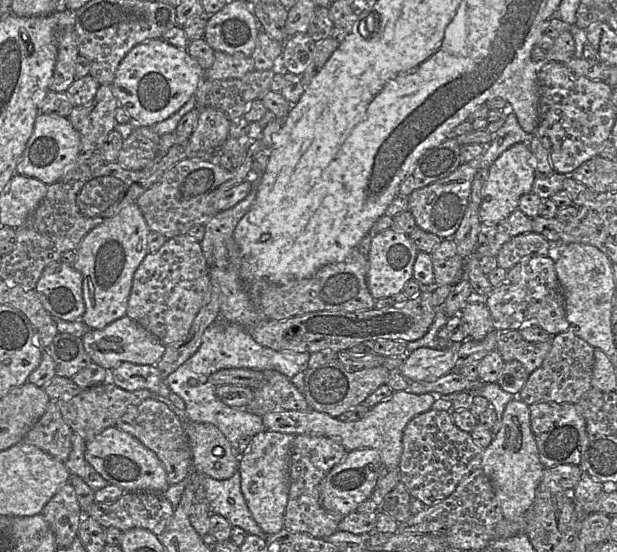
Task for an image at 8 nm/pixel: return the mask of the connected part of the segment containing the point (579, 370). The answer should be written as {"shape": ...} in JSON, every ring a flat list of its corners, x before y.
{"shape":[[570,326,565,332,551,338,552,346,543,363,528,377,525,385,518,394,518,398,528,406,540,402,578,403,582,395,592,389,591,379,594,365,594,347,575,334]]}

